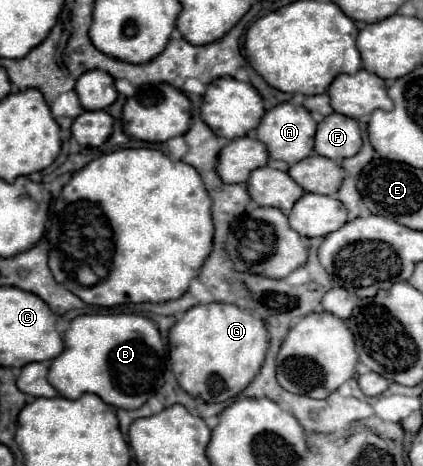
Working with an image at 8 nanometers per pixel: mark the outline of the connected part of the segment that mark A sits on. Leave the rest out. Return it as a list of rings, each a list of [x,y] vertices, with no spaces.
[[[283,102],[271,108],[269,112],[265,112],[265,118],[257,128],[257,140],[261,140],[267,146],[267,152],[271,158],[285,160],[287,164],[295,164],[311,154],[315,130],[317,130],[317,124],[311,118],[309,110],[305,110],[303,106],[295,106],[291,102]]]

